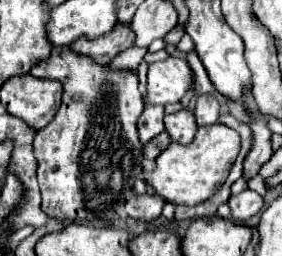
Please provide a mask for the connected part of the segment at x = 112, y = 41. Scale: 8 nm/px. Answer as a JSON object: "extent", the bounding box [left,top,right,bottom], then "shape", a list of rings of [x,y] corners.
{"extent":[70,23,134,63],"shape":[[[118,23],[110,33],[96,37],[94,41],[86,41],[86,37],[82,37],[82,41],[74,41],[70,49],[76,53],[92,55],[98,63],[110,63],[120,51],[132,45],[134,45],[134,31],[130,29],[128,23]]]}

